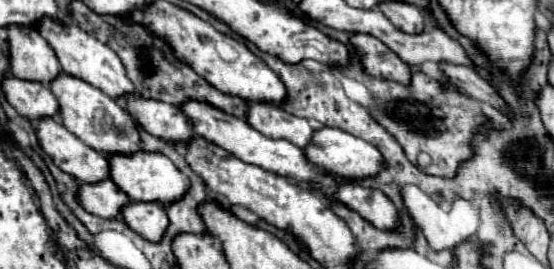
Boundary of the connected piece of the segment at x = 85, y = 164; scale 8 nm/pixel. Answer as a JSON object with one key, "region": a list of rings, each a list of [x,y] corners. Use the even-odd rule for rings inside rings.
{"region":[[[37,120],[35,122],[35,134],[39,140],[39,146],[43,148],[45,154],[51,156],[53,164],[59,166],[63,172],[71,174],[73,178],[77,178],[79,182],[101,182],[105,178],[109,178],[109,162],[105,156],[101,156],[101,152],[85,146],[79,138],[75,138],[59,120]]]}

